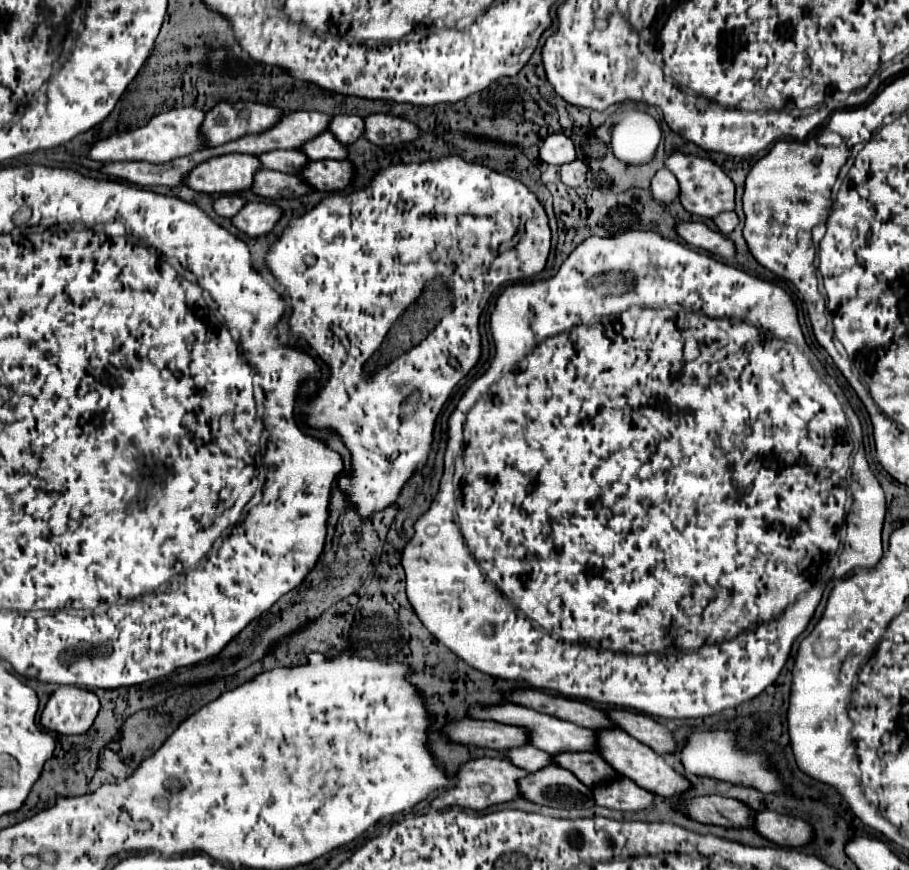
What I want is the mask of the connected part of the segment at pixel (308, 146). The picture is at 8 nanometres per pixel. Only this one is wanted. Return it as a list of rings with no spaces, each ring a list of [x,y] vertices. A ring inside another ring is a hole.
[[[330,132],[316,136],[314,140],[306,142],[300,150],[304,154],[312,154],[310,160],[346,160],[348,158],[348,148],[342,146],[338,138],[334,138],[334,134]]]

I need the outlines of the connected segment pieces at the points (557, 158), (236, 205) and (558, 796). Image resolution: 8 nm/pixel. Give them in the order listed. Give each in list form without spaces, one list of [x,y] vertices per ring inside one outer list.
[[[550,134],[542,148],[540,148],[540,158],[546,164],[554,164],[554,166],[562,166],[566,162],[574,162],[576,160],[576,150],[574,144],[568,136],[564,134]]]
[[[230,194],[230,196],[220,196],[220,198],[214,202],[214,210],[216,210],[216,214],[220,214],[220,216],[234,218],[234,214],[238,214],[244,204],[246,204],[246,200],[244,200],[242,196]]]
[[[548,766],[532,772],[518,784],[522,796],[536,804],[564,810],[590,810],[596,806],[592,788],[582,784],[574,774],[570,774],[570,770],[562,770],[560,766]]]

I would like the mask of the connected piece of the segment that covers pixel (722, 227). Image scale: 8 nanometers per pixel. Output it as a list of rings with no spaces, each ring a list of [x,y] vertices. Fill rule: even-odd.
[[[724,212],[724,214],[718,214],[718,218],[714,218],[714,224],[718,226],[718,230],[722,234],[730,234],[736,226],[738,226],[738,216],[736,212]]]

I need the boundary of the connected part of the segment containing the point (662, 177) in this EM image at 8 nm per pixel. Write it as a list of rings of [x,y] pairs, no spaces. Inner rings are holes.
[[[660,168],[656,172],[656,176],[652,178],[650,192],[658,204],[672,204],[678,200],[680,186],[678,186],[678,180],[674,178],[674,174],[670,174],[670,170]]]

